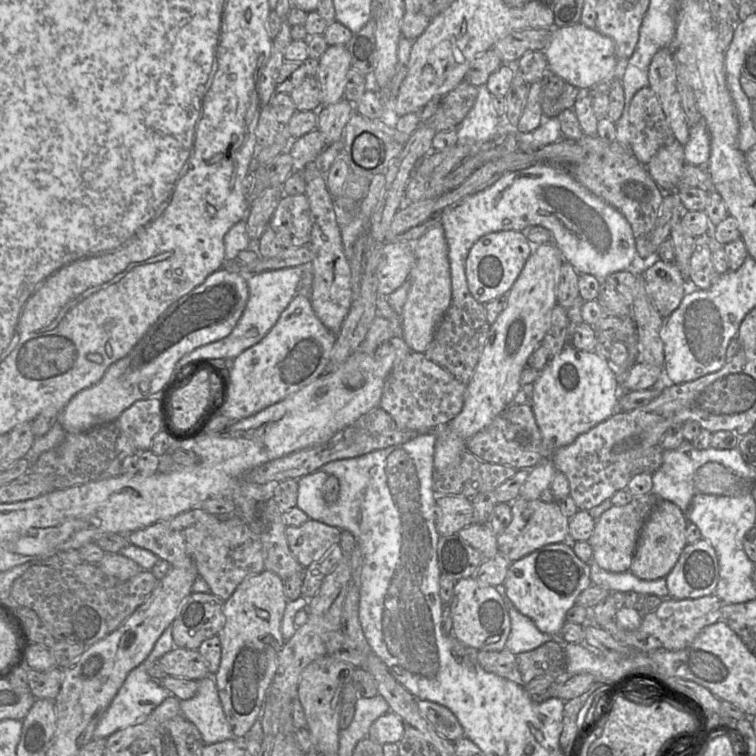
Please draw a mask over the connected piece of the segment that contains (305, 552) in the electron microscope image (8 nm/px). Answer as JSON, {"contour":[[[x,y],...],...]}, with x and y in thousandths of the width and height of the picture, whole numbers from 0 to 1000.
{"contour":[[[407,687],[397,696],[378,696],[377,708],[392,741],[403,751],[447,720],[451,700]]]}

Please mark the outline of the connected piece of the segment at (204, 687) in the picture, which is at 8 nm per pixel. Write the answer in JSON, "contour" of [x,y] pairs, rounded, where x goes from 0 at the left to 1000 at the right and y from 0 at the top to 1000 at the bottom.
{"contour":[[[282,896],[261,901],[259,919],[253,925],[238,926],[239,944],[261,962],[271,985],[311,976]]]}

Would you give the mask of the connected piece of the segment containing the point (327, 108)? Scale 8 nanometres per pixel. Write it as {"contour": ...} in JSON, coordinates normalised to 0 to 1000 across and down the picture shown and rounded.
{"contour":[[[456,130],[442,138],[425,140],[419,146],[418,171],[427,177],[433,192],[451,184],[454,171],[466,149],[470,149],[468,138]]]}

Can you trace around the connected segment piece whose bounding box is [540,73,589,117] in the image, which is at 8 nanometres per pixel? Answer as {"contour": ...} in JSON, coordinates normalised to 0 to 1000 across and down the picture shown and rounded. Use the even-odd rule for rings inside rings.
{"contour":[[[722,97],[714,107],[720,155],[737,155],[745,146],[757,144],[766,122],[769,126],[779,126],[776,123],[779,116],[761,115],[730,97]]]}

